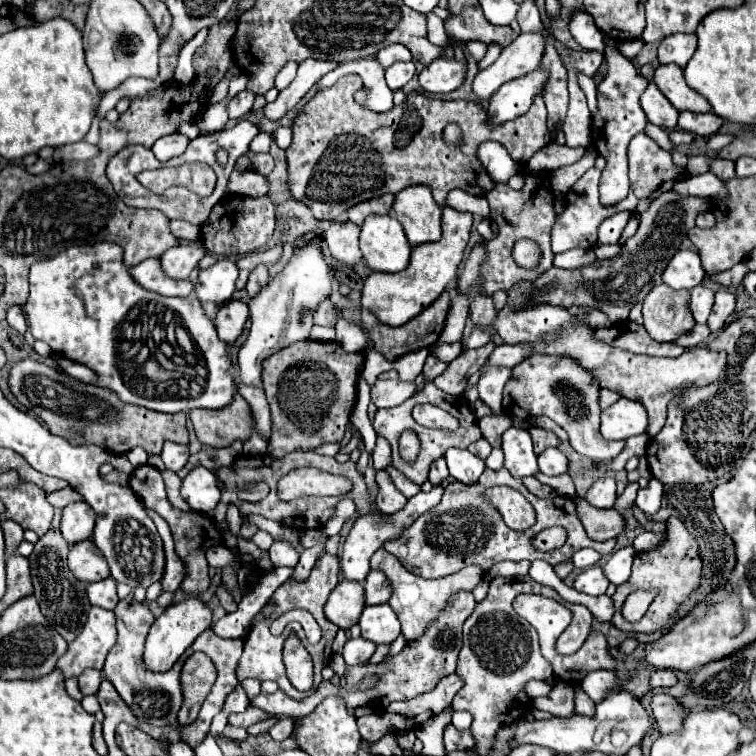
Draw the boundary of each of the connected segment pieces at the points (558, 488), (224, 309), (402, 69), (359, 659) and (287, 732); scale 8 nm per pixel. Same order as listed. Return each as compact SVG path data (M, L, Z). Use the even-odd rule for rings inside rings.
M568 473L560 476L546 476L546 474L536 474L536 478L542 482L542 484L548 484L557 492L560 496L566 496L574 498L576 496L576 488L574 482Z
M230 300L220 306L214 326L218 330L218 338L222 342L234 344L236 338L242 334L244 324L248 320L248 306L240 300Z
M396 62L386 70L386 82L390 90L400 90L414 76L414 62Z
M350 638L344 644L342 656L348 666L356 666L356 664L366 664L368 658L374 654L374 650L376 650L374 642L364 640L364 638Z
M280 718L277 723L268 731L274 740L286 740L294 731L295 722L292 718Z

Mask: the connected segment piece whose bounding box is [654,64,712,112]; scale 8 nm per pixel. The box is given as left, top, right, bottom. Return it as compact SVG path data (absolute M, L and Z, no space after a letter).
M676 64L658 66L654 72L654 84L680 112L682 110L690 110L690 112L710 112L712 110L712 106L706 102L706 98L702 98L698 92L694 92L686 84L684 70Z

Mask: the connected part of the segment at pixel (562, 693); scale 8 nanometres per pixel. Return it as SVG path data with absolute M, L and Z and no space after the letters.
M562 680L556 682L548 696L533 700L533 705L539 710L550 712L552 716L570 716L574 714L574 688Z

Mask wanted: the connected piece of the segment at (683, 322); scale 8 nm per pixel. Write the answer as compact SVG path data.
M658 284L644 300L644 328L650 338L658 342L672 342L694 328L694 318L688 310L690 292L674 290L666 284Z

